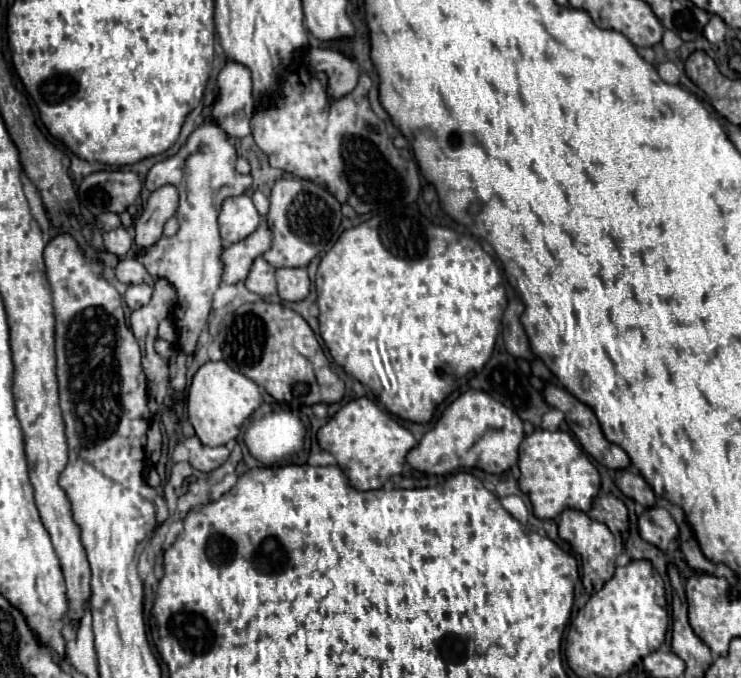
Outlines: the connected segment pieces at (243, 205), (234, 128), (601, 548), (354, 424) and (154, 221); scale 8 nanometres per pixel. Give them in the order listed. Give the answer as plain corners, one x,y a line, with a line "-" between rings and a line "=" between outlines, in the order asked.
247,194
223,200
219,212
219,230
225,244
247,238
259,226
259,212
=
227,62
217,76
219,100
205,108
203,116
215,116
219,126
231,138
243,138
249,130
249,120
255,110
253,82
247,66
239,62
=
565,510
559,520
559,538
569,542
571,548
581,556
581,579
586,592
593,594
603,587
603,584
615,572
615,556
622,553
624,545
620,536
609,532
609,528
597,520
591,520
585,512
=
365,396
345,404
325,426
321,426
317,440
323,450
335,456
337,466
343,468
349,484
357,490
381,488
391,476
397,476
405,464
405,454
417,444
407,428
399,426
=
165,184
151,192
143,214
135,220
135,242
139,248
153,244
163,234
163,224
175,214
177,208
177,188

